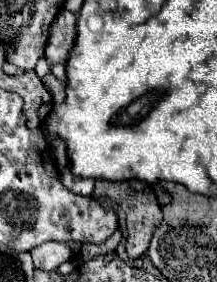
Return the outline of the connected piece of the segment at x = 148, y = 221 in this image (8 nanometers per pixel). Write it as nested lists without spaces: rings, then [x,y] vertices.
[[[97,180],[95,198],[109,198],[109,200],[117,202],[125,210],[125,214],[127,214],[127,244],[125,244],[127,256],[129,258],[139,258],[141,254],[145,254],[155,228],[163,220],[163,214],[161,214],[161,208],[157,204],[155,194],[153,194],[153,188],[147,182],[141,182],[141,180],[127,180],[127,182]]]

